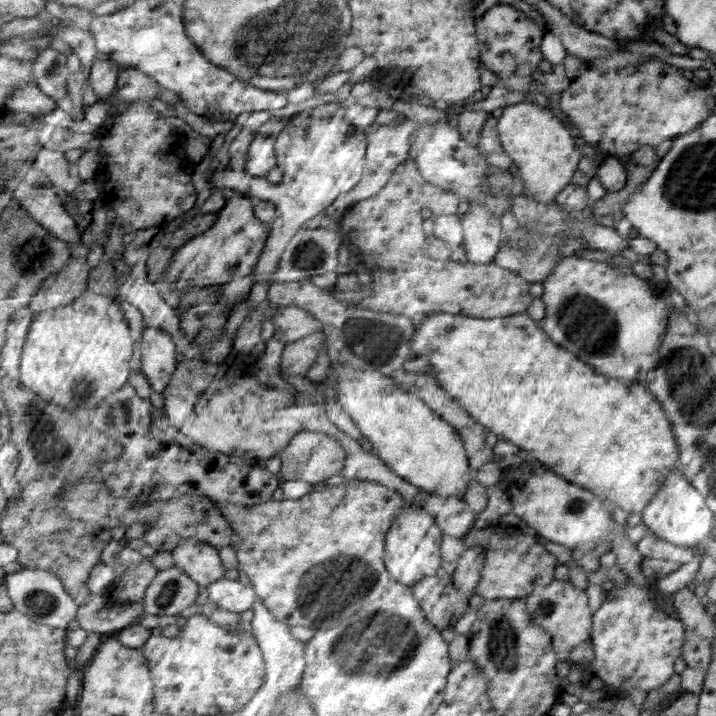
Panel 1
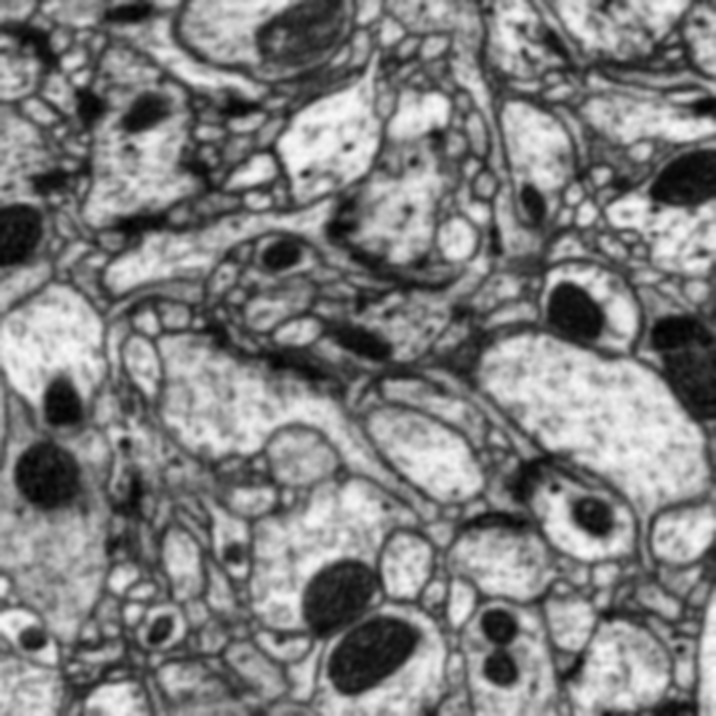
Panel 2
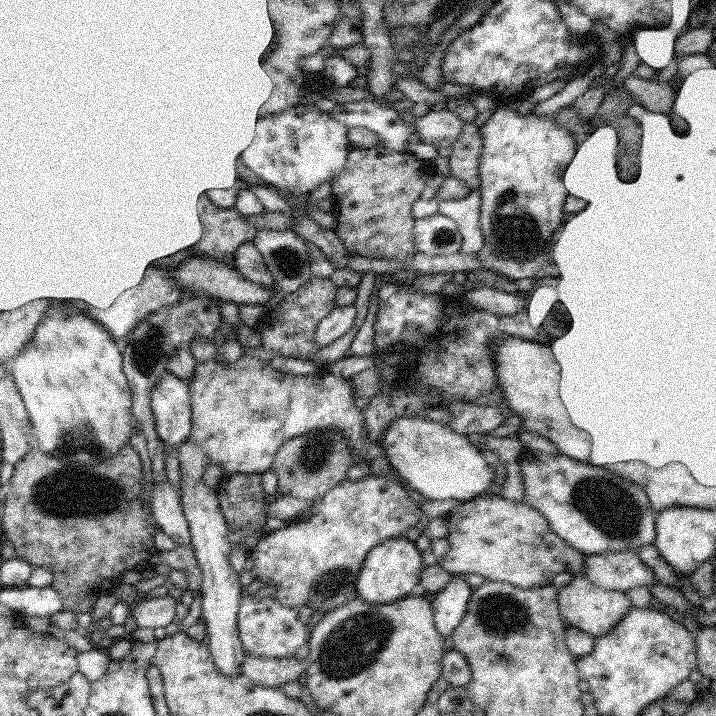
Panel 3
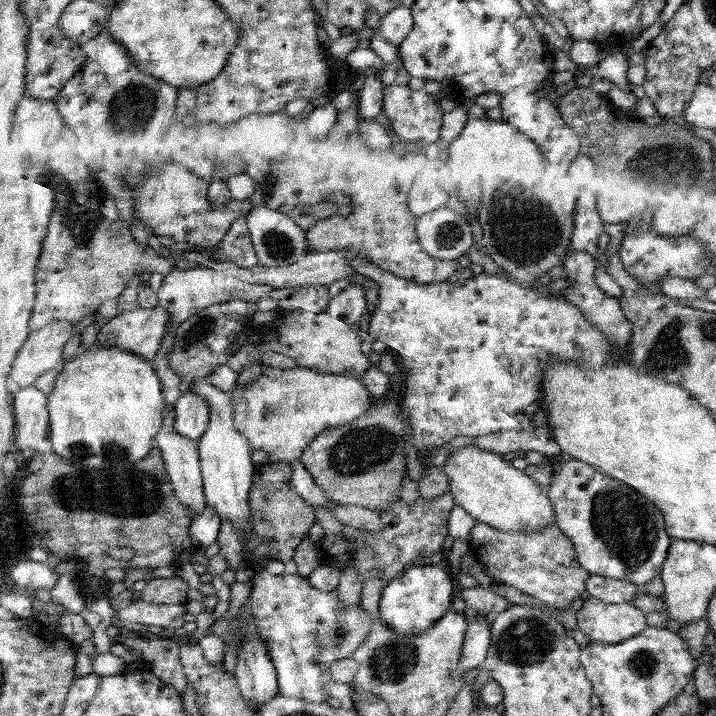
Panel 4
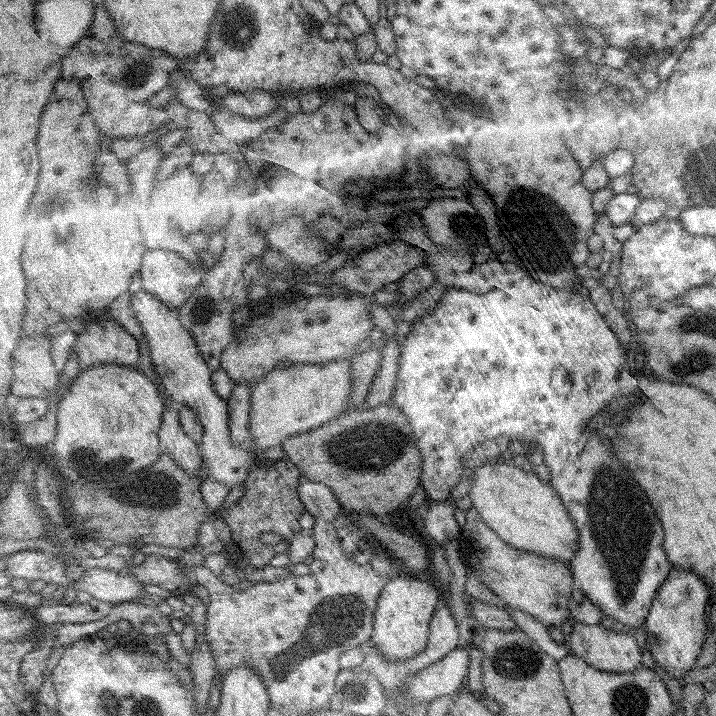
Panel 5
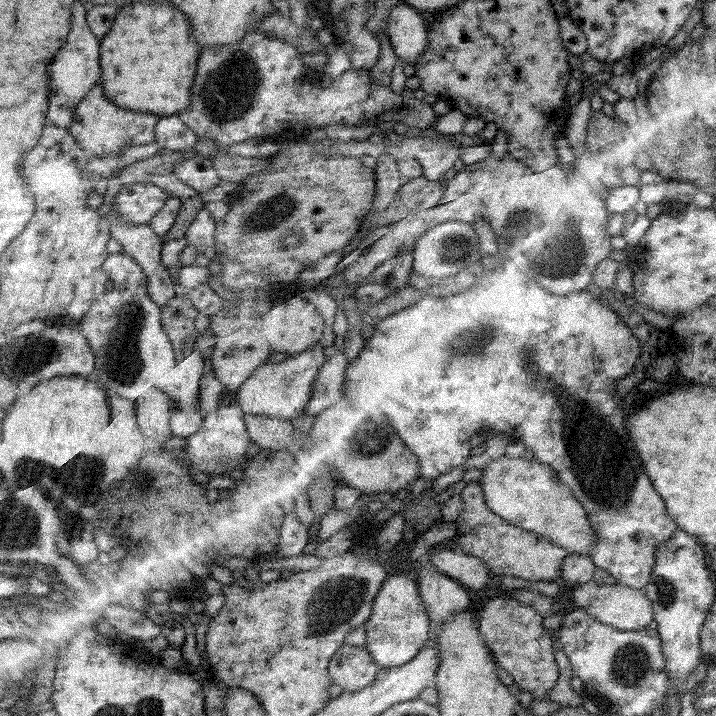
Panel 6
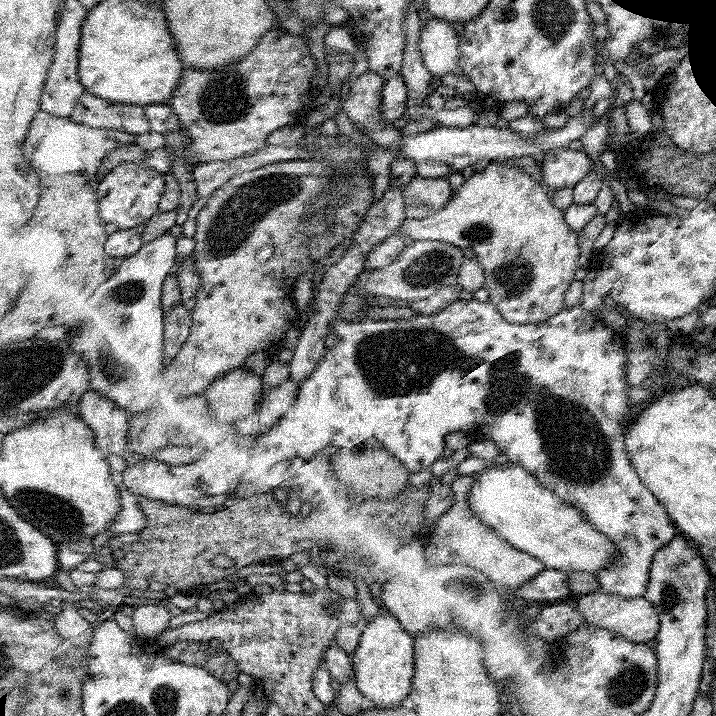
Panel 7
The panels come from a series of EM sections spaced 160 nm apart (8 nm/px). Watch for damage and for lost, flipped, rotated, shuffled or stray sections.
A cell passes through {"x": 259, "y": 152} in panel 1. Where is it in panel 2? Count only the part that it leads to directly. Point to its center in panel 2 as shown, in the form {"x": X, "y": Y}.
{"x": 258, "y": 169}

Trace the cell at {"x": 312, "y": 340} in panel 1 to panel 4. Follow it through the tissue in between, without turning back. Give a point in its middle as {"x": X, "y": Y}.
{"x": 347, "y": 308}

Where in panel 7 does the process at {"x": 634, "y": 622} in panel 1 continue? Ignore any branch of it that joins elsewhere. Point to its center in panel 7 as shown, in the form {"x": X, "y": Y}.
{"x": 614, "y": 679}

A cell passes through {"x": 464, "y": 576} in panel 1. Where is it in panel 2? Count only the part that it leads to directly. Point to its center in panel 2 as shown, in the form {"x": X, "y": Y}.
{"x": 461, "y": 601}

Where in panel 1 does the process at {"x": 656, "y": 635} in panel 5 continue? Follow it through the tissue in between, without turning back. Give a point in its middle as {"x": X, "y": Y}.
{"x": 678, "y": 515}

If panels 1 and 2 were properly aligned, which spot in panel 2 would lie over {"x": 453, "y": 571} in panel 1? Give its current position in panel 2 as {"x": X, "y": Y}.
{"x": 450, "y": 571}

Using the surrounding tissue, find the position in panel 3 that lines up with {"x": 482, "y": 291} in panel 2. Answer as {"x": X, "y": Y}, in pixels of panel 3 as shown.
{"x": 461, "y": 280}

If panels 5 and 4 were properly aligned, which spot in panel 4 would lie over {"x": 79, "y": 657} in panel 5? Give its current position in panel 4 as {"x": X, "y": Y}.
{"x": 92, "y": 687}

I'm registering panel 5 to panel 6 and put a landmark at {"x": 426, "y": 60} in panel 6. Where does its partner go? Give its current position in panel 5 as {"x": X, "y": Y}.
{"x": 407, "y": 32}

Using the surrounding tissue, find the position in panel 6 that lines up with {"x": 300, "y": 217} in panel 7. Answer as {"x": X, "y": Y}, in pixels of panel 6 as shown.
{"x": 304, "y": 233}

